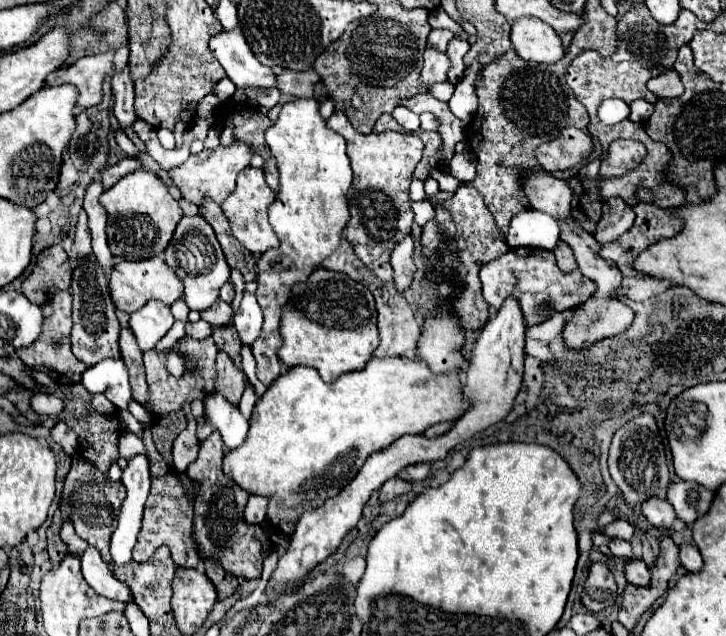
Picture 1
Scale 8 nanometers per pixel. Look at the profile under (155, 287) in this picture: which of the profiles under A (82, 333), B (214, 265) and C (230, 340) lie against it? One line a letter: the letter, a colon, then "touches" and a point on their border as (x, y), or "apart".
A: touches (111, 297)
B: touches (175, 273)
C: apart

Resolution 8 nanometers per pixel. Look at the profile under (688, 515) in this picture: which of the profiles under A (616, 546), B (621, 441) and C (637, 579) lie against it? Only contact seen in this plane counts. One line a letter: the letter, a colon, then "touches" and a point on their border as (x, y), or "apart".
A: apart
B: touches (667, 490)
C: apart

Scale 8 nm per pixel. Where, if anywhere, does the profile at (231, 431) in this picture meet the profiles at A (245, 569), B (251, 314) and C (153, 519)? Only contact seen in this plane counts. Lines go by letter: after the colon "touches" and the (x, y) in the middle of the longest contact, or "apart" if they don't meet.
A: touches (221, 438)
B: apart
C: apart

